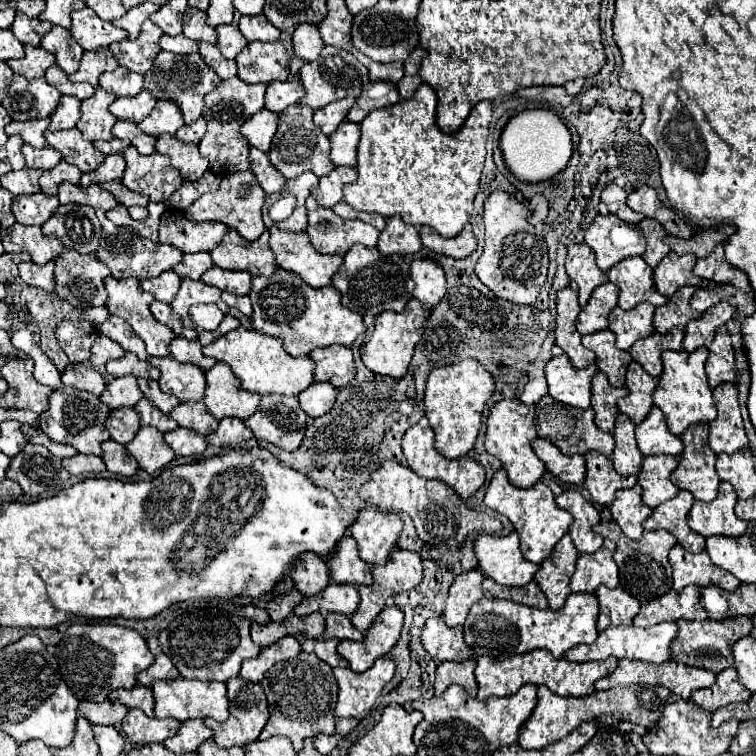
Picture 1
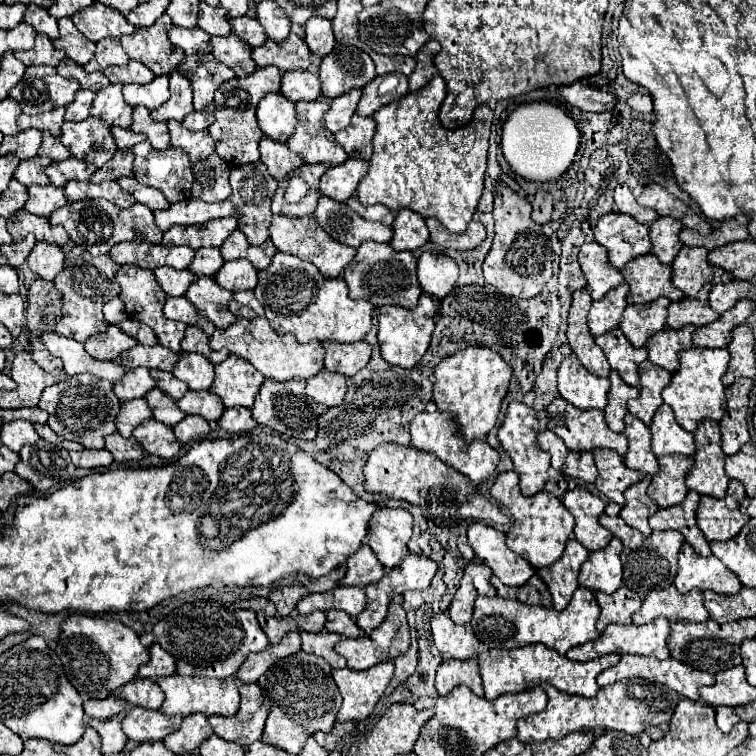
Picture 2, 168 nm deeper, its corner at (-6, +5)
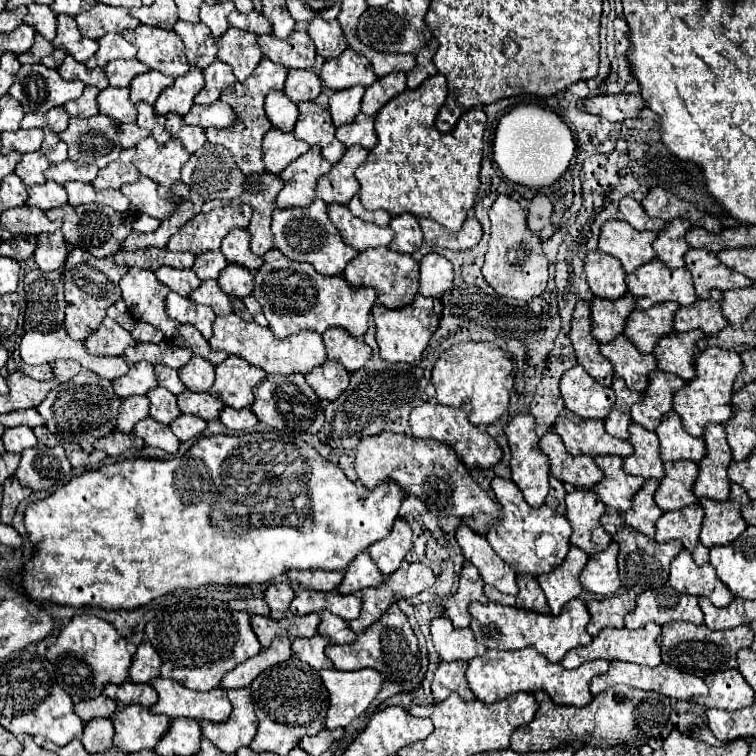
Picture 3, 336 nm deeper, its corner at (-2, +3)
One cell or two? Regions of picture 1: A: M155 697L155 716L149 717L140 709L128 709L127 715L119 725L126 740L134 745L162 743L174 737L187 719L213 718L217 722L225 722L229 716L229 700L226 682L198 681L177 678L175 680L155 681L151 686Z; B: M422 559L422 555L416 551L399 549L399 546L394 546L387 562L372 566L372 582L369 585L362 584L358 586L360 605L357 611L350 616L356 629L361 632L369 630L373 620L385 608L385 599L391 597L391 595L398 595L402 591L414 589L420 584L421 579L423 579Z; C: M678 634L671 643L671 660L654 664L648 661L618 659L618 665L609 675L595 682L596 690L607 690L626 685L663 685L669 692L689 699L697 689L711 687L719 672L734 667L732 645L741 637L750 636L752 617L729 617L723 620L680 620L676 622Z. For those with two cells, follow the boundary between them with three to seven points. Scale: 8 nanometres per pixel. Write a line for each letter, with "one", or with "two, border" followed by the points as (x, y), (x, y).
A: two, border (155, 716), (176, 718), (180, 722)
B: one
C: two, border (671, 660), (706, 668), (715, 676)

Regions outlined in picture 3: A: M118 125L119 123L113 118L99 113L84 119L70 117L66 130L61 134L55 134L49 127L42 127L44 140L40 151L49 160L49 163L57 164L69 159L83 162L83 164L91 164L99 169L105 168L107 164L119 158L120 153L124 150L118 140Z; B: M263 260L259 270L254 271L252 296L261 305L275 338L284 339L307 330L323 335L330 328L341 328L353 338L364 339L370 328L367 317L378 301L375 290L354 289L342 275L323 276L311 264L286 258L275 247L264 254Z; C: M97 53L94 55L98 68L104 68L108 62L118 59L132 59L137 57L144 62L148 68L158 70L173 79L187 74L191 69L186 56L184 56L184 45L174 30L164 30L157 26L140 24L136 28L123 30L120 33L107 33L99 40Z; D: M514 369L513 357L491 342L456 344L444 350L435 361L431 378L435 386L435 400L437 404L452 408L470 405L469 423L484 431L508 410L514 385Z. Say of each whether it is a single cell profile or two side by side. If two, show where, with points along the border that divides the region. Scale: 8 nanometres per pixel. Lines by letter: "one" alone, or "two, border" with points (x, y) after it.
A: two, border (58, 134), (58, 137), (67, 146), (68, 158)
B: one
C: two, border (119, 33), (135, 48), (136, 56)
D: one

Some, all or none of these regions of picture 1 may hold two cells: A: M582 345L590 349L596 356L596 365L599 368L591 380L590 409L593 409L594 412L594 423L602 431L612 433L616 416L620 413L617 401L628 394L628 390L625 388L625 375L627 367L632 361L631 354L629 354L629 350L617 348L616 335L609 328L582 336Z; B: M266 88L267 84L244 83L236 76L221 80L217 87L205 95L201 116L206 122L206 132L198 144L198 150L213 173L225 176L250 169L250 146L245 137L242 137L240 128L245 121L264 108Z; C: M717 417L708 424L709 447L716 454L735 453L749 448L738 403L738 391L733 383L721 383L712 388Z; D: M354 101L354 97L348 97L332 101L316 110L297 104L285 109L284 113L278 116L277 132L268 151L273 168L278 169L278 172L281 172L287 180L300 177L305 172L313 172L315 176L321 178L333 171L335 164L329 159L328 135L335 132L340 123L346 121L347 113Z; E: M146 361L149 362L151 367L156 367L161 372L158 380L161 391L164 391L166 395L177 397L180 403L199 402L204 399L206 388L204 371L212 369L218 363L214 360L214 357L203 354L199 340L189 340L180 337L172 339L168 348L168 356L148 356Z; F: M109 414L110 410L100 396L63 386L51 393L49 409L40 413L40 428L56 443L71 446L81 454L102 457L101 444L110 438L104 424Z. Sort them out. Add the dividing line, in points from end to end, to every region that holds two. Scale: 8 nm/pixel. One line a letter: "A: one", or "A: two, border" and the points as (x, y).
A: two, border (599, 371), (614, 386), (624, 386)
B: one
C: one
D: two, border (314, 110), (312, 120), (327, 135)
E: two, border (168, 356), (181, 363), (194, 364), (203, 371)
F: one

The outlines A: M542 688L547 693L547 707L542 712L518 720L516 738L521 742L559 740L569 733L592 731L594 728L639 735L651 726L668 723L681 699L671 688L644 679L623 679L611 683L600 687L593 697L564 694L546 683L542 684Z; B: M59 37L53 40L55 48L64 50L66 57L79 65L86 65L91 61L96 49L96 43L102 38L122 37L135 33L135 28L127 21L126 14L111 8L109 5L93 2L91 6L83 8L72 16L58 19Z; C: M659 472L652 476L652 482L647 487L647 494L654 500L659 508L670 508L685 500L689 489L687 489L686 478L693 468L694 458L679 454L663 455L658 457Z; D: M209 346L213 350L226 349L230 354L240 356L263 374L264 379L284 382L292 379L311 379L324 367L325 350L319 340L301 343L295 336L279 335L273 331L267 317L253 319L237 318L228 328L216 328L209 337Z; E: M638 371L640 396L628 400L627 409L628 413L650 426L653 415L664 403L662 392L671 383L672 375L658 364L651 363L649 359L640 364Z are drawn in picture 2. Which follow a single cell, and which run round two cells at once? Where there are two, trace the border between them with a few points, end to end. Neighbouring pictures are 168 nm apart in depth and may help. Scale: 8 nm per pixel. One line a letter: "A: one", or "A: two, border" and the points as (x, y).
A: one
B: two, border (72, 17), (74, 25), (88, 39), (96, 42)
C: one
D: one
E: one

